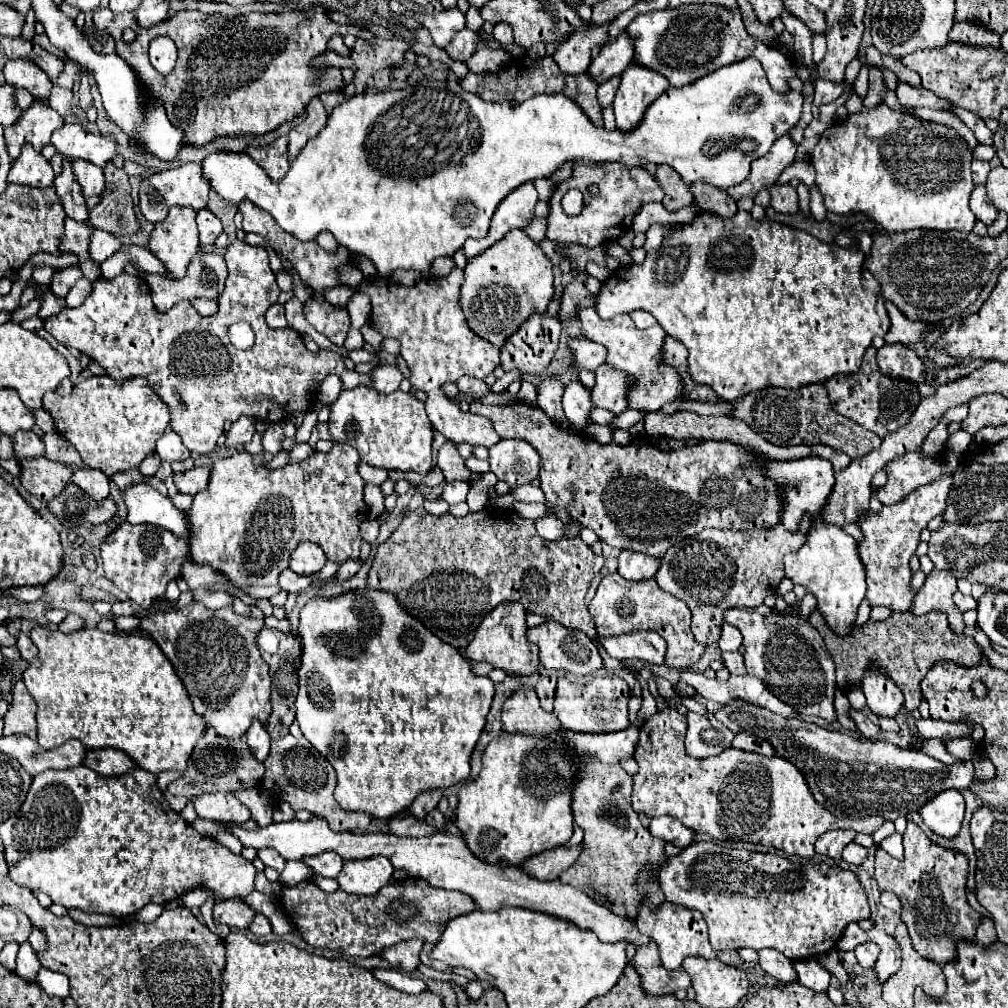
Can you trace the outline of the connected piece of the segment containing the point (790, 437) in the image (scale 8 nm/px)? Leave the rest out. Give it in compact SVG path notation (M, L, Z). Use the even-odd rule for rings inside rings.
M808 384L798 390L786 390L786 388L764 388L762 392L746 394L738 402L734 402L736 410L734 416L744 420L756 434L766 438L768 442L776 446L816 446L824 444L830 448L836 448L850 458L860 458L870 454L872 450L880 448L882 440L856 424L854 420L848 420L844 416L838 416L828 402L828 392L824 384Z

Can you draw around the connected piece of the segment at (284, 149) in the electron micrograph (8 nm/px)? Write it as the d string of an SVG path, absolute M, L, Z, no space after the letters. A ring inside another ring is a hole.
M280 136L278 140L274 140L272 144L268 144L264 148L250 146L248 154L252 156L254 162L258 162L268 172L268 176L274 182L278 182L286 176L288 166L290 166L290 162L288 162L288 138L286 136Z

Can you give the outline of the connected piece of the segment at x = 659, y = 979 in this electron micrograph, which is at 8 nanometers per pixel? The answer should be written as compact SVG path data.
M652 942L646 948L638 948L632 960L628 960L640 974L640 986L650 996L660 994L672 994L676 990L691 987L691 978L684 969L667 971L662 966L662 960L658 956L658 946Z

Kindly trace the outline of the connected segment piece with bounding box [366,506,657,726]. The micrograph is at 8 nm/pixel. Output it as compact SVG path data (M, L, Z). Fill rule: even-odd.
M486 506L480 512L470 512L462 518L450 514L432 516L424 508L410 512L394 534L378 546L372 568L368 572L366 586L372 590L384 590L398 598L398 604L434 632L442 642L464 650L484 616L488 616L498 604L518 602L526 612L540 614L548 620L556 620L566 628L584 632L596 646L608 672L628 670L634 672L642 688L643 702L638 713L640 724L657 712L657 703L636 666L622 664L606 654L598 644L598 632L594 620L590 620L584 596L594 574L604 566L602 556L584 556L570 566L568 576L568 548L578 544L570 538L556 542L542 540L532 520L520 518L514 510Z

